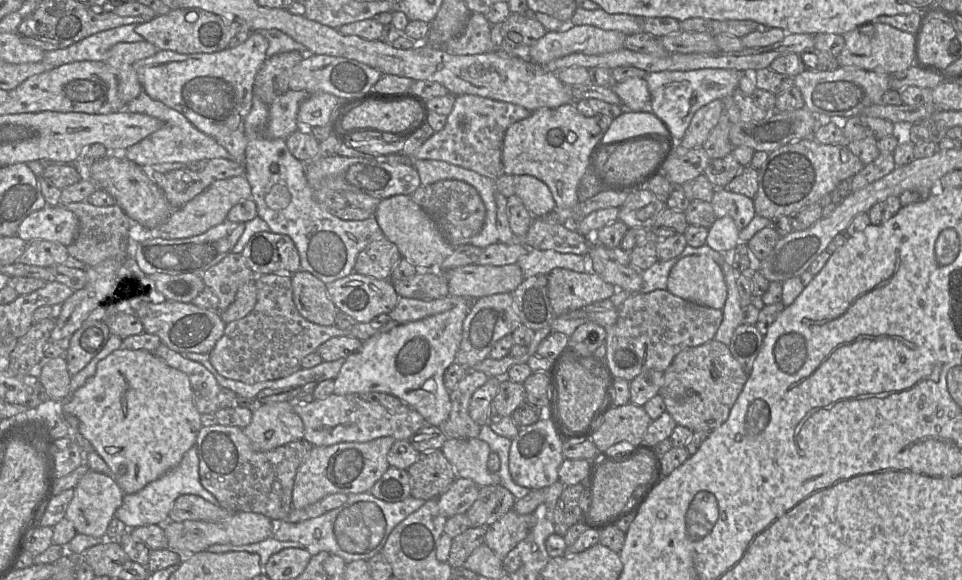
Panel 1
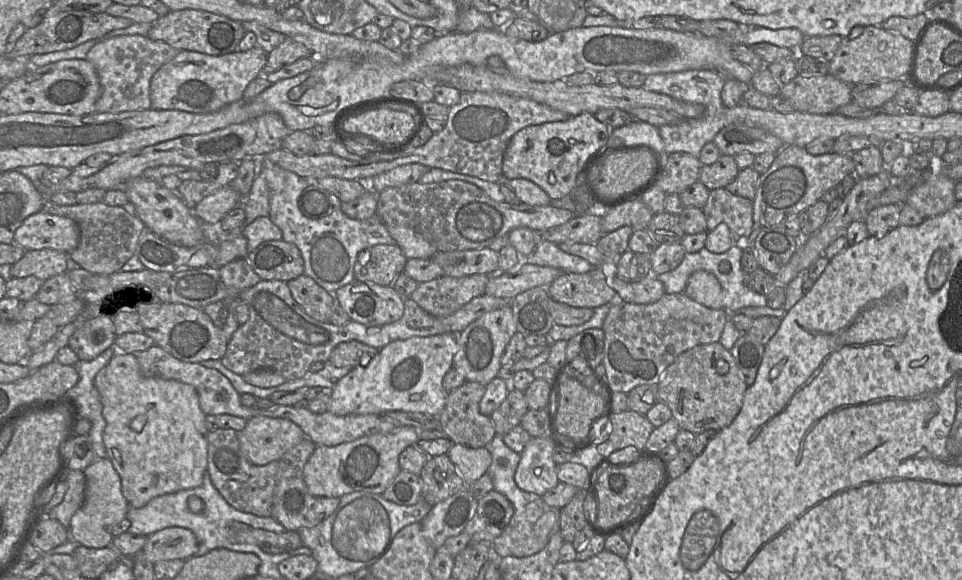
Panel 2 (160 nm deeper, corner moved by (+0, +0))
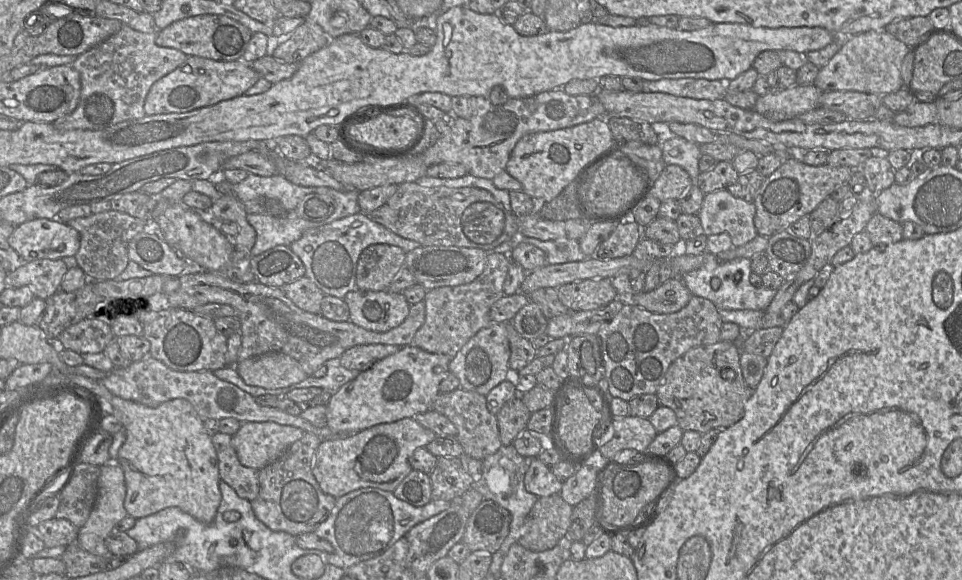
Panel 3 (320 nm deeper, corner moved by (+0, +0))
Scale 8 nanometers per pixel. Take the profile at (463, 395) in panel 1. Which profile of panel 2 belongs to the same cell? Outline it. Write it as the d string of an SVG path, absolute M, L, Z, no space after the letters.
M465 381L463 385L447 393L445 406L438 416L439 429L443 430L454 444L470 448L486 447L496 435L491 418L479 411L479 403L484 393L485 385L473 381Z

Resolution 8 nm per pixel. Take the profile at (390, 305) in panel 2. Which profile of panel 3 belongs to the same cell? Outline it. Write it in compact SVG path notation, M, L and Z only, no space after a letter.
M356 288L343 298L348 306L349 321L373 332L386 332L399 326L408 316L410 304L402 293L386 291L369 291Z

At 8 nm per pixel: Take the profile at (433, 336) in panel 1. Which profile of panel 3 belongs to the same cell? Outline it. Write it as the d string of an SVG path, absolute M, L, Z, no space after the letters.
M411 345L401 347L396 353L361 371L356 378L344 384L331 395L326 405L327 427L333 432L334 436L348 436L378 424L412 418L416 414L428 411L440 393L440 383L449 374L450 360L451 358L444 354L429 353Z

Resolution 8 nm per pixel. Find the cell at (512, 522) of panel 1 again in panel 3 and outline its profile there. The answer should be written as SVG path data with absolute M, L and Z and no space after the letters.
M560 494L538 497L523 521L517 543L535 552L552 549L566 536L572 509Z

